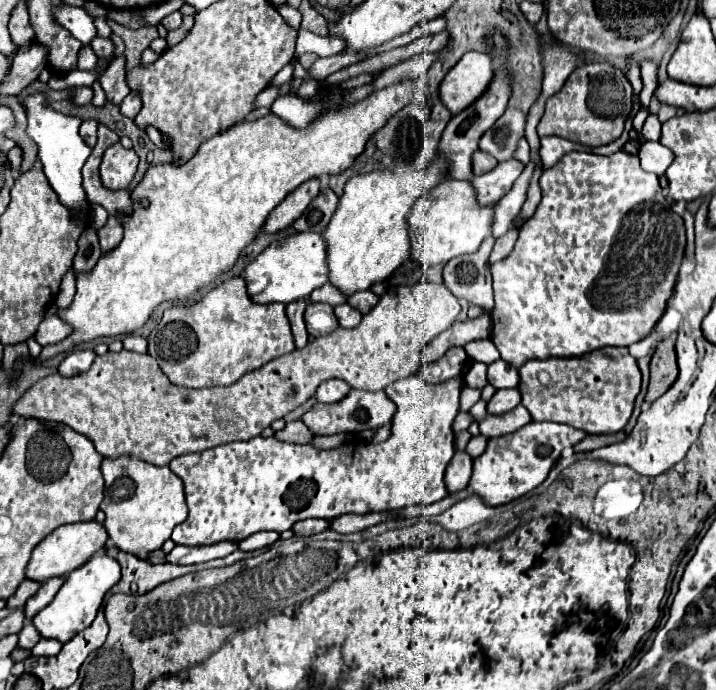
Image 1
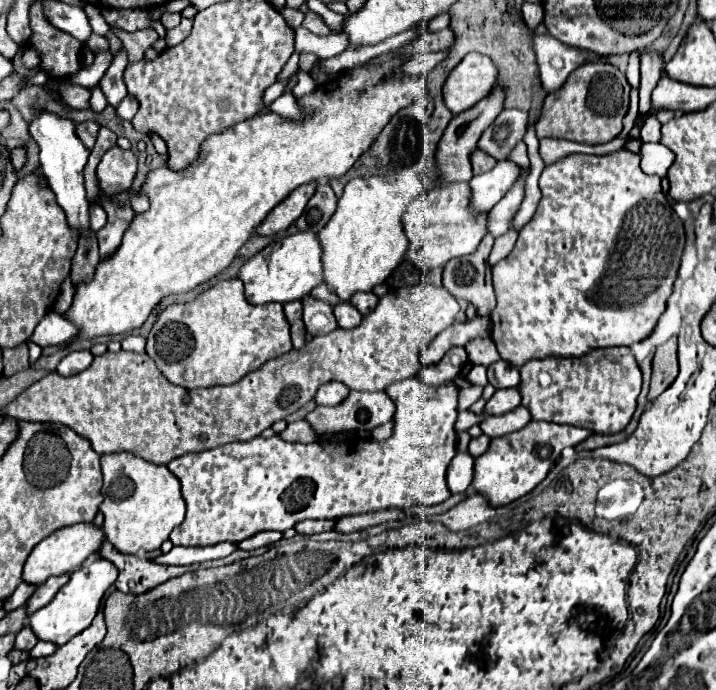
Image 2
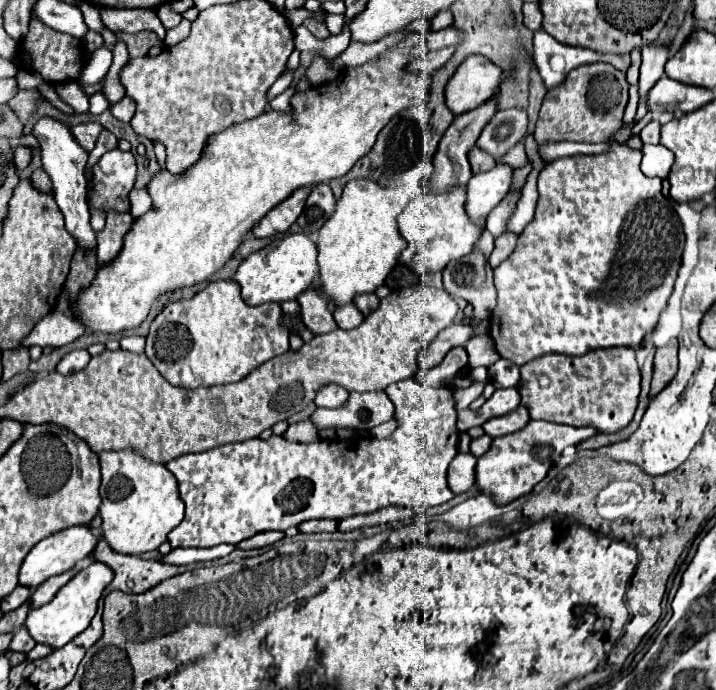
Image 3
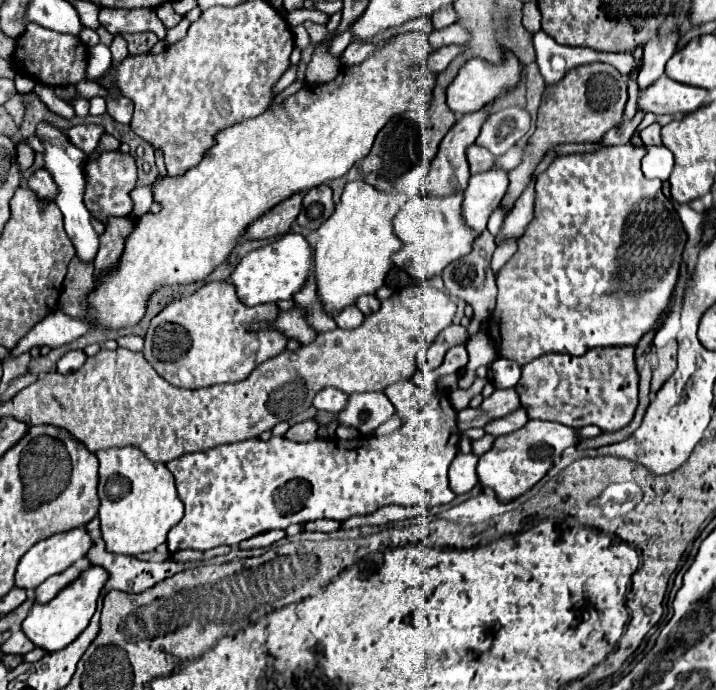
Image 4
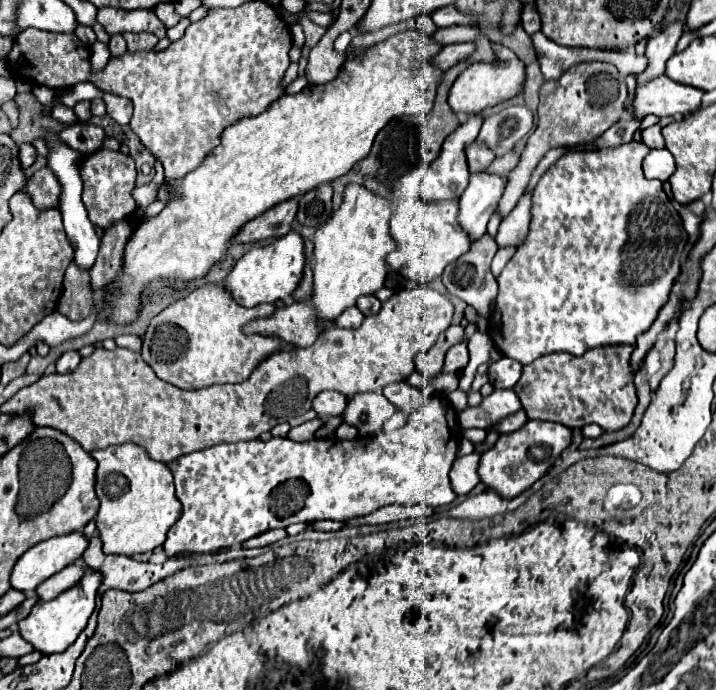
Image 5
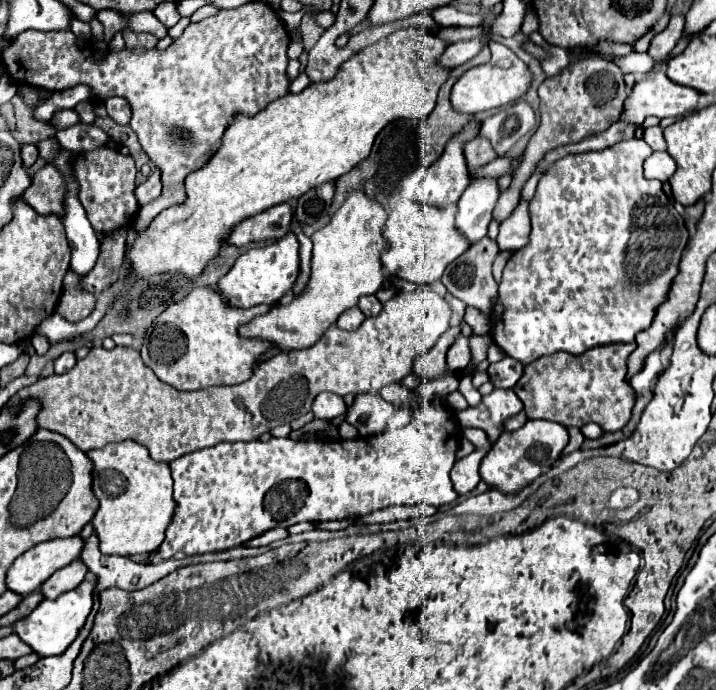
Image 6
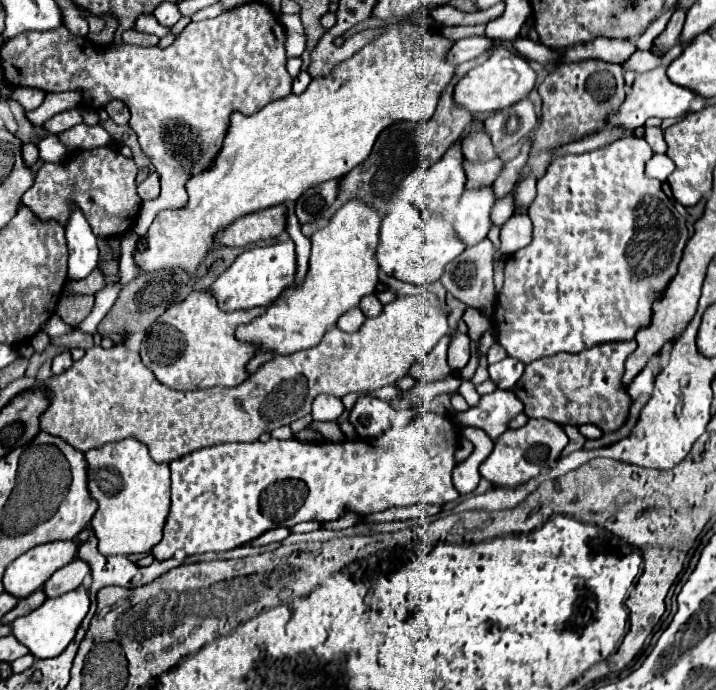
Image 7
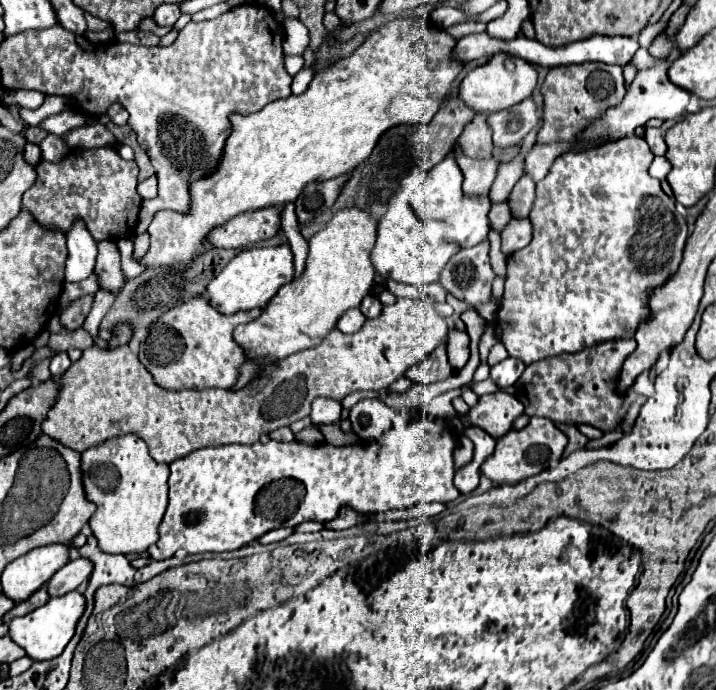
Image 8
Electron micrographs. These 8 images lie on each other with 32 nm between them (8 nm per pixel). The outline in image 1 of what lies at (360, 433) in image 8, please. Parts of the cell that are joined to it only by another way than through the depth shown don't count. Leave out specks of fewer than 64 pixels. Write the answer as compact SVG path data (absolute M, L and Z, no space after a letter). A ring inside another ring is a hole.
M350 390L344 400L336 404L320 404L316 402L300 420L310 428L312 434L328 436L328 434L348 434L348 432L362 432L370 428L384 426L392 420L394 416L394 404L392 400L380 390L380 392L364 392L364 390ZM338 424L344 424L346 428L338 428Z

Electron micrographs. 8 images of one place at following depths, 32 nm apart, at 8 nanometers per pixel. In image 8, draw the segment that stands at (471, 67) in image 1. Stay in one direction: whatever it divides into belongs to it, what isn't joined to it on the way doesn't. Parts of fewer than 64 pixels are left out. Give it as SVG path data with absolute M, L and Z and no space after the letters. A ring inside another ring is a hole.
M498 52L486 64L476 66L468 72L468 76L460 82L458 98L474 112L504 110L504 108L510 108L510 106L522 102L524 98L528 98L536 86L536 78L538 78L536 70L528 62L524 62L516 56L510 58L508 54Z

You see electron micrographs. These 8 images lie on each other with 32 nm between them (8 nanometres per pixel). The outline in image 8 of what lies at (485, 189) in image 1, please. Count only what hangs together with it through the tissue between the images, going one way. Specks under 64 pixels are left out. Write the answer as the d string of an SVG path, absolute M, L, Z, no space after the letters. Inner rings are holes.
M488 192L474 196L474 198L464 196L448 238L456 240L462 248L470 248L486 240L490 232L488 228L488 208L490 206L492 206L492 200Z

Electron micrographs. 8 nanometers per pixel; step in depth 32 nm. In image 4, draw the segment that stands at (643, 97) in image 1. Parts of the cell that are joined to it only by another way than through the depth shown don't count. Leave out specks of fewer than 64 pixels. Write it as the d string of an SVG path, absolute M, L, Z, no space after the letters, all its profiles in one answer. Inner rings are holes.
M672 34L668 38L654 38L644 46L642 68L640 68L640 74L638 74L640 90L646 90L648 86L652 86L664 74L664 64L674 54L676 40L678 40L676 34ZM638 110L638 114L631 120L623 120L620 126L613 128L606 134L606 136L604 136L602 144L606 144L606 146L614 146L614 144L626 144L626 142L630 142L632 134L634 134L636 126L642 122L644 114L646 114L644 110Z

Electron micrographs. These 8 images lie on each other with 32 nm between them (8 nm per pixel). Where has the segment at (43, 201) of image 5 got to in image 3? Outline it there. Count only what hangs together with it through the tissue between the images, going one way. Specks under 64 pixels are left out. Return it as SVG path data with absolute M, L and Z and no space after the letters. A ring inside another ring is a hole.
M34 170L32 182L34 182L36 188L42 190L42 192L50 192L50 190L52 190L52 184L50 184L50 180L48 180L48 176L46 176L44 170Z

